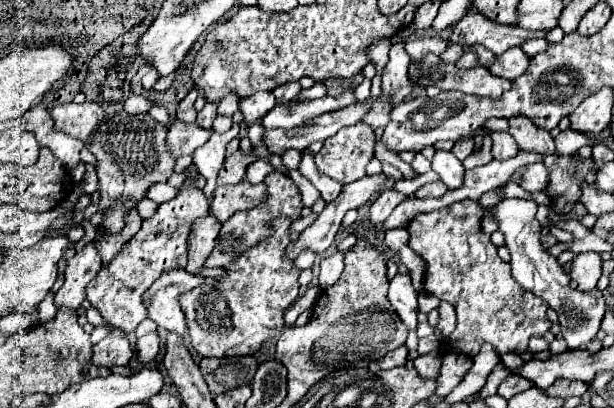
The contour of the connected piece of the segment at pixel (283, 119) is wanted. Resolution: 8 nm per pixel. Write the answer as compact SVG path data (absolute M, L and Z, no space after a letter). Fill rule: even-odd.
M346 89L338 97L320 97L320 99L308 99L308 101L298 101L298 103L288 103L288 105L276 105L264 119L264 131L270 129L294 129L306 125L306 121L314 121L314 117L320 117L330 111L344 109L356 101L354 89Z

